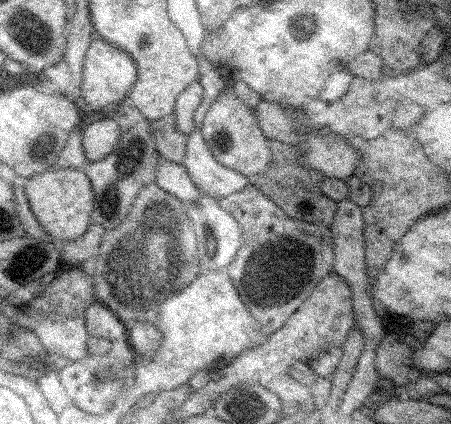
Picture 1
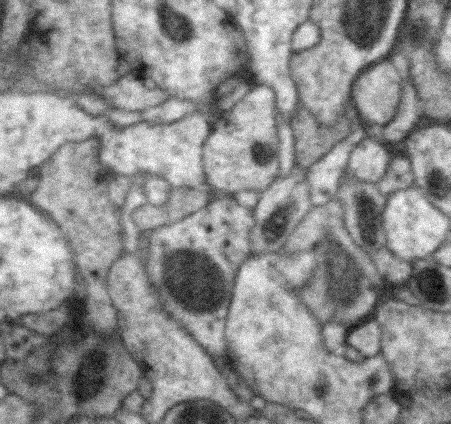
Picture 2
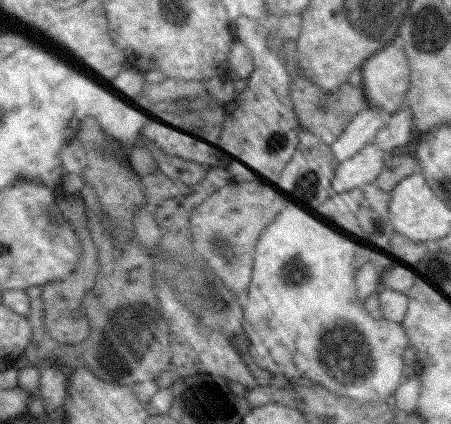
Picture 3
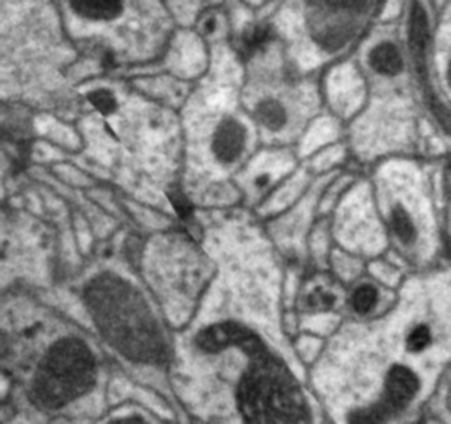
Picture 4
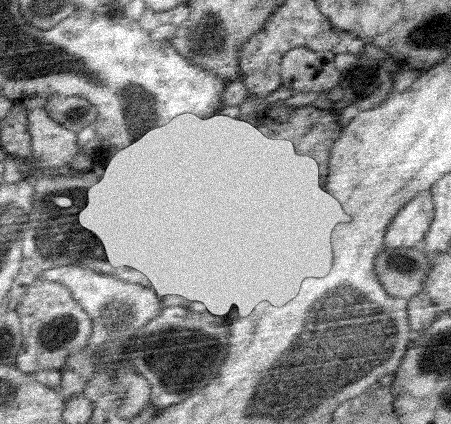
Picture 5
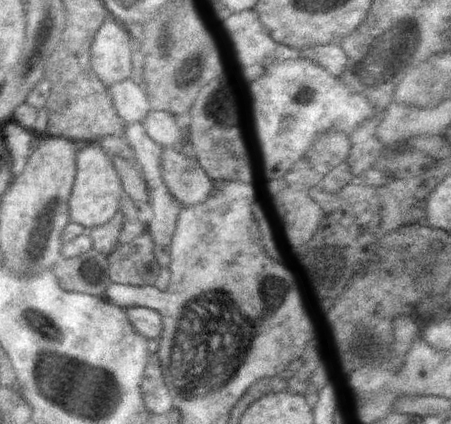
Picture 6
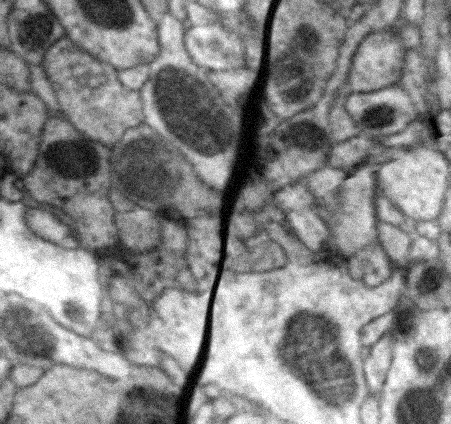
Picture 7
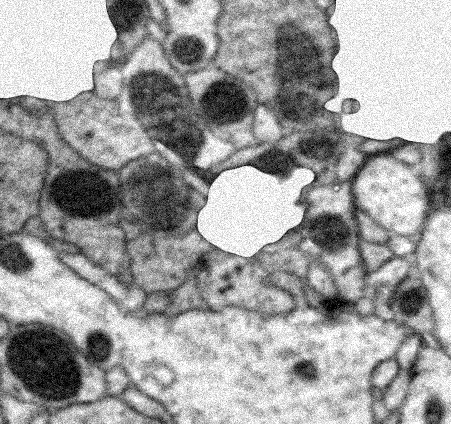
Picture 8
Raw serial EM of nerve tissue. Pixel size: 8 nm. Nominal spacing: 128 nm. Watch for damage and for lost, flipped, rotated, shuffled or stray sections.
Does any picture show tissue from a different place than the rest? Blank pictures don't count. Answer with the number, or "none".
5

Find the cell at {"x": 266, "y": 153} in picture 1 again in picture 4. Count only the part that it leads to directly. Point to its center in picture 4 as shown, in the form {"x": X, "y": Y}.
{"x": 219, "y": 136}

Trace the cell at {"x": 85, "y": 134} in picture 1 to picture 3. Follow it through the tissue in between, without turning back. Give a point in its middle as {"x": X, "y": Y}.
{"x": 364, "y": 168}

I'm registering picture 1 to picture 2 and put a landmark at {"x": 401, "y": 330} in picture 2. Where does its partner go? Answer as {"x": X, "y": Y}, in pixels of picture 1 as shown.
{"x": 63, "y": 304}

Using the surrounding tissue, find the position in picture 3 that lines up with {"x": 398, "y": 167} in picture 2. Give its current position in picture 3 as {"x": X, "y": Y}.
{"x": 402, "y": 164}

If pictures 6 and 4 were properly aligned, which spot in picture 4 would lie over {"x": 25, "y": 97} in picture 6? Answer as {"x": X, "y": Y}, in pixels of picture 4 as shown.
{"x": 433, "y": 125}

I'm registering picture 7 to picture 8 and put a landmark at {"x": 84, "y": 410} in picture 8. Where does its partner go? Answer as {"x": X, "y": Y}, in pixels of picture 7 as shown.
{"x": 68, "y": 377}

